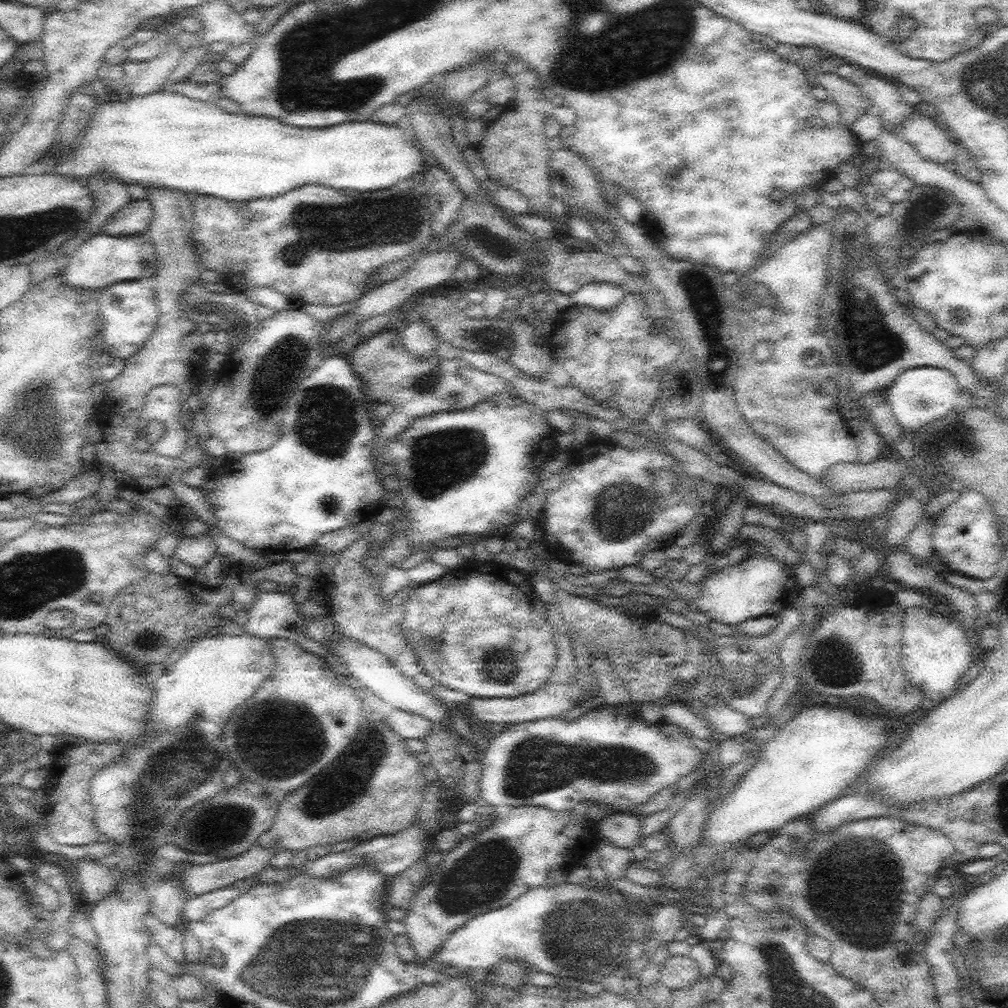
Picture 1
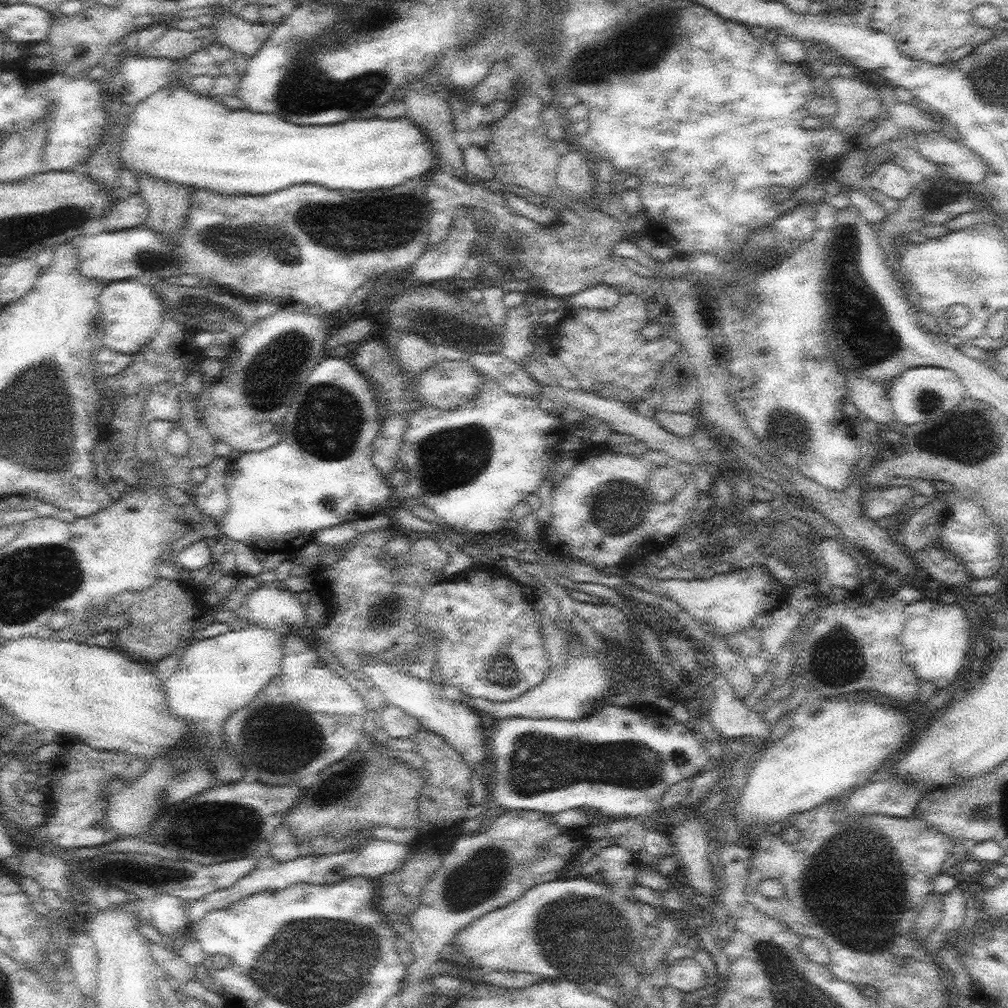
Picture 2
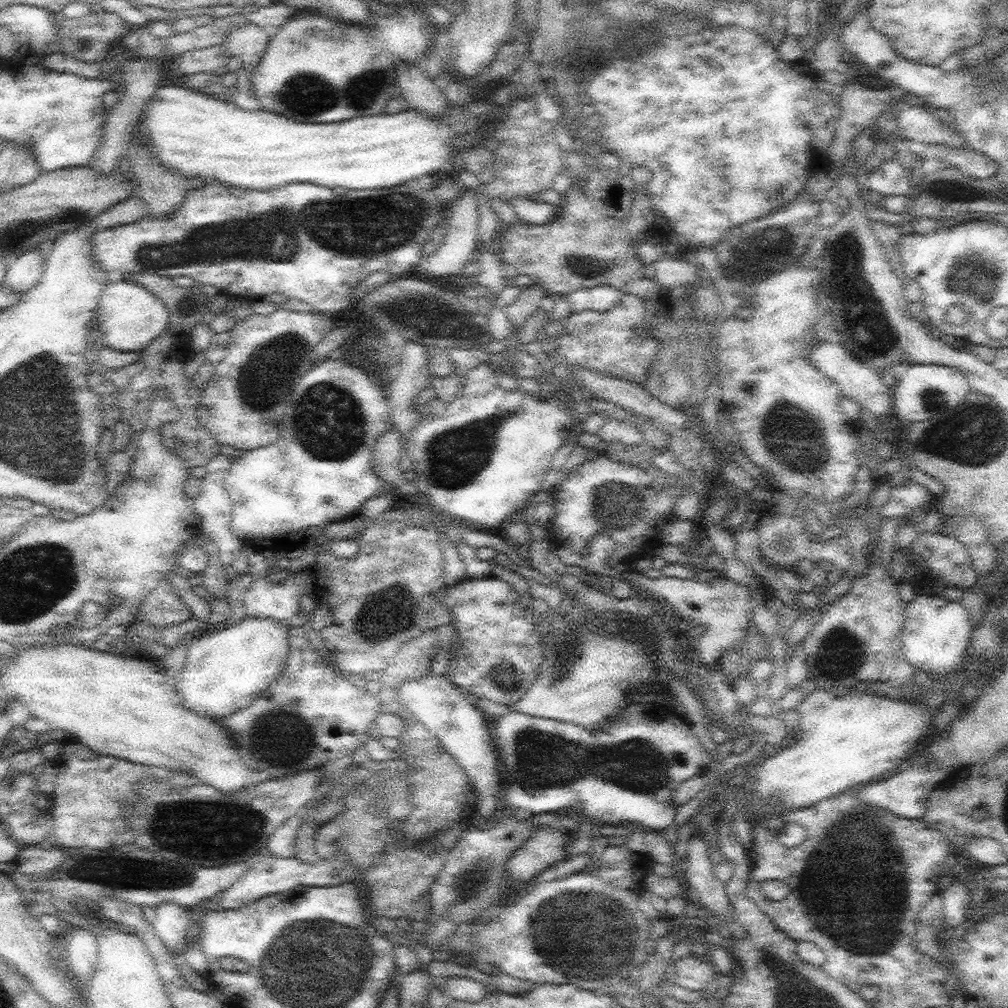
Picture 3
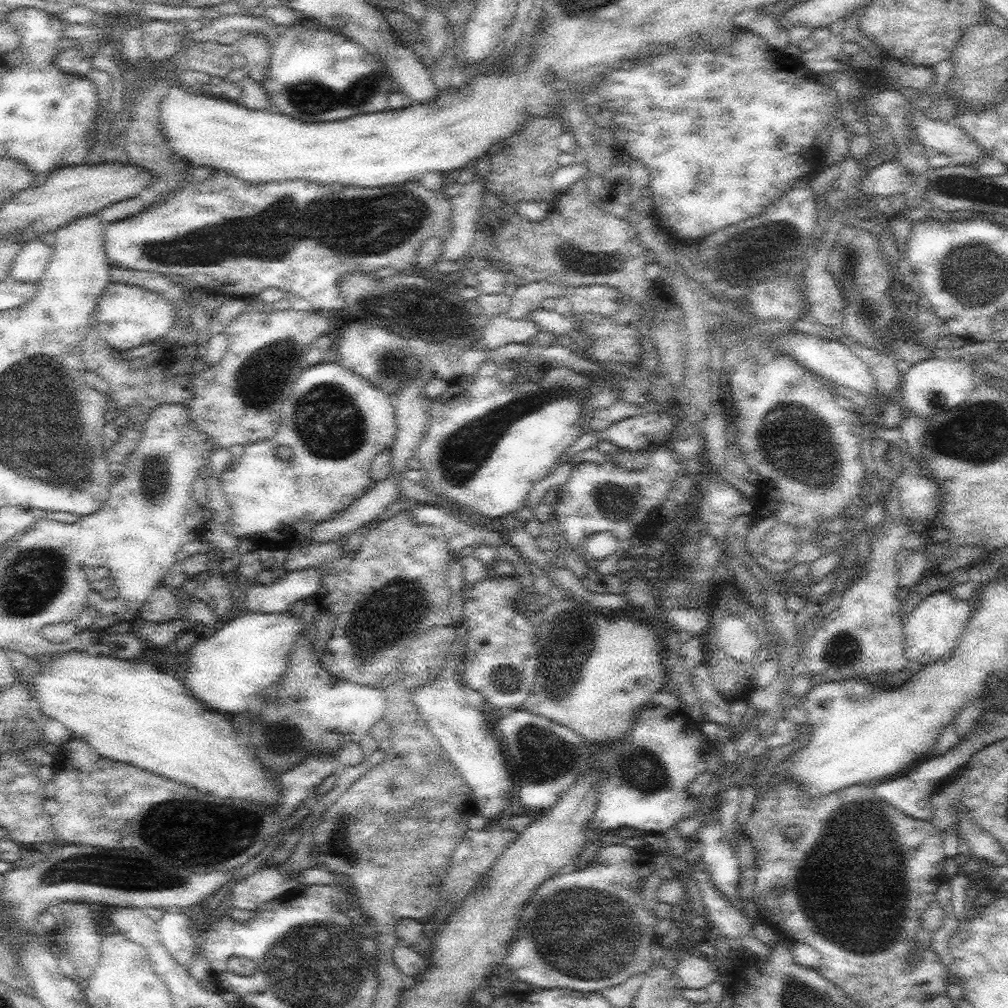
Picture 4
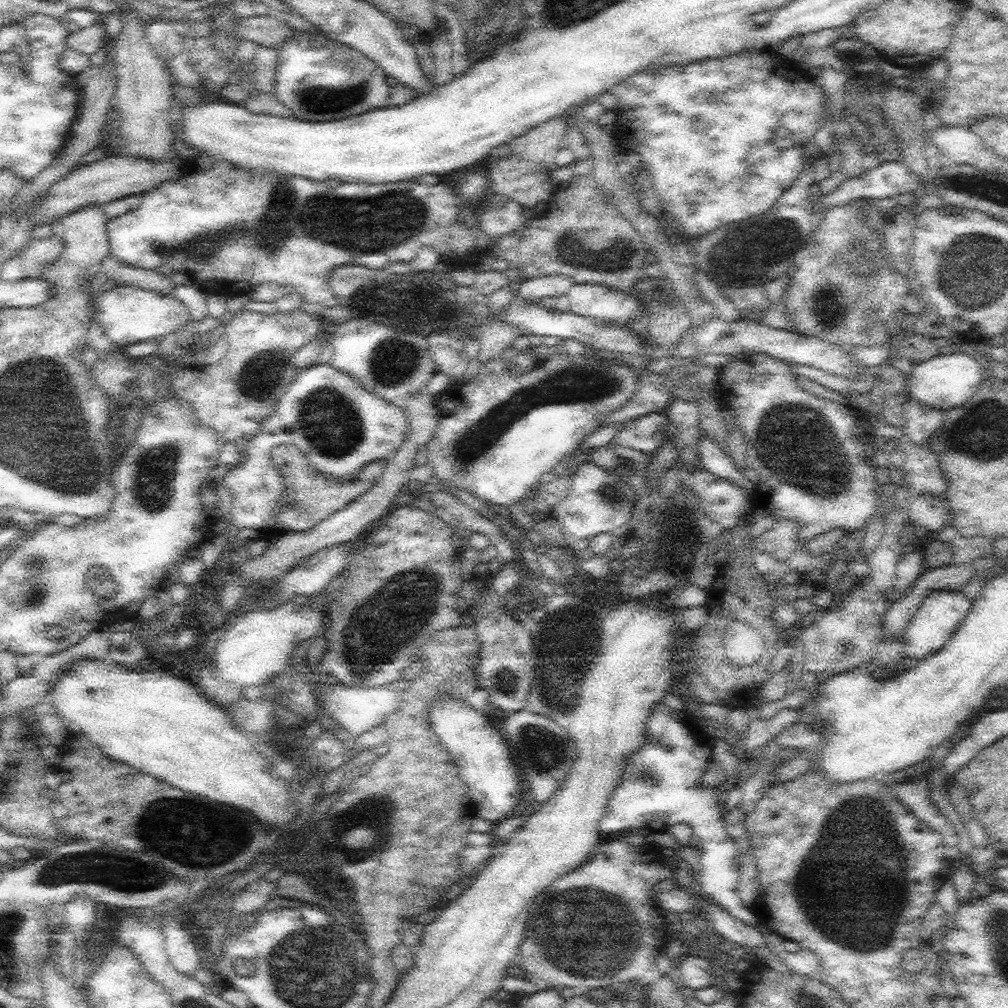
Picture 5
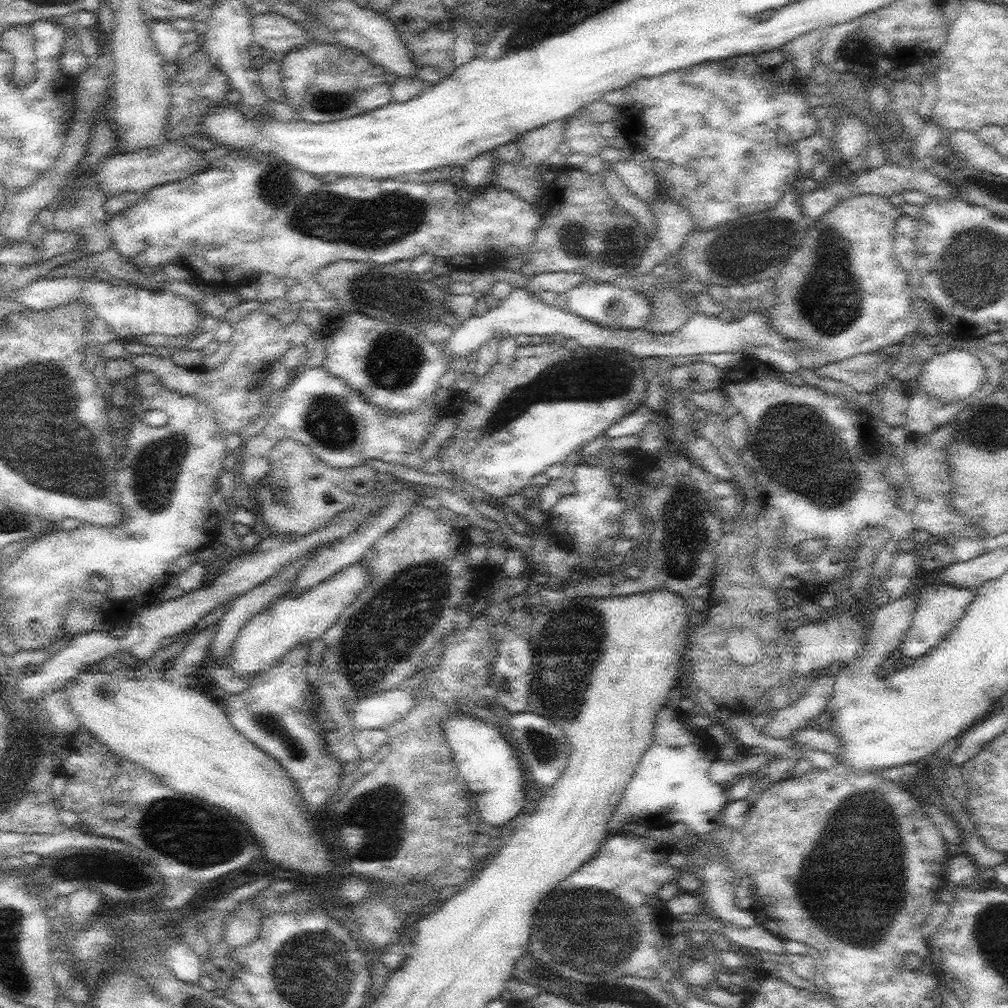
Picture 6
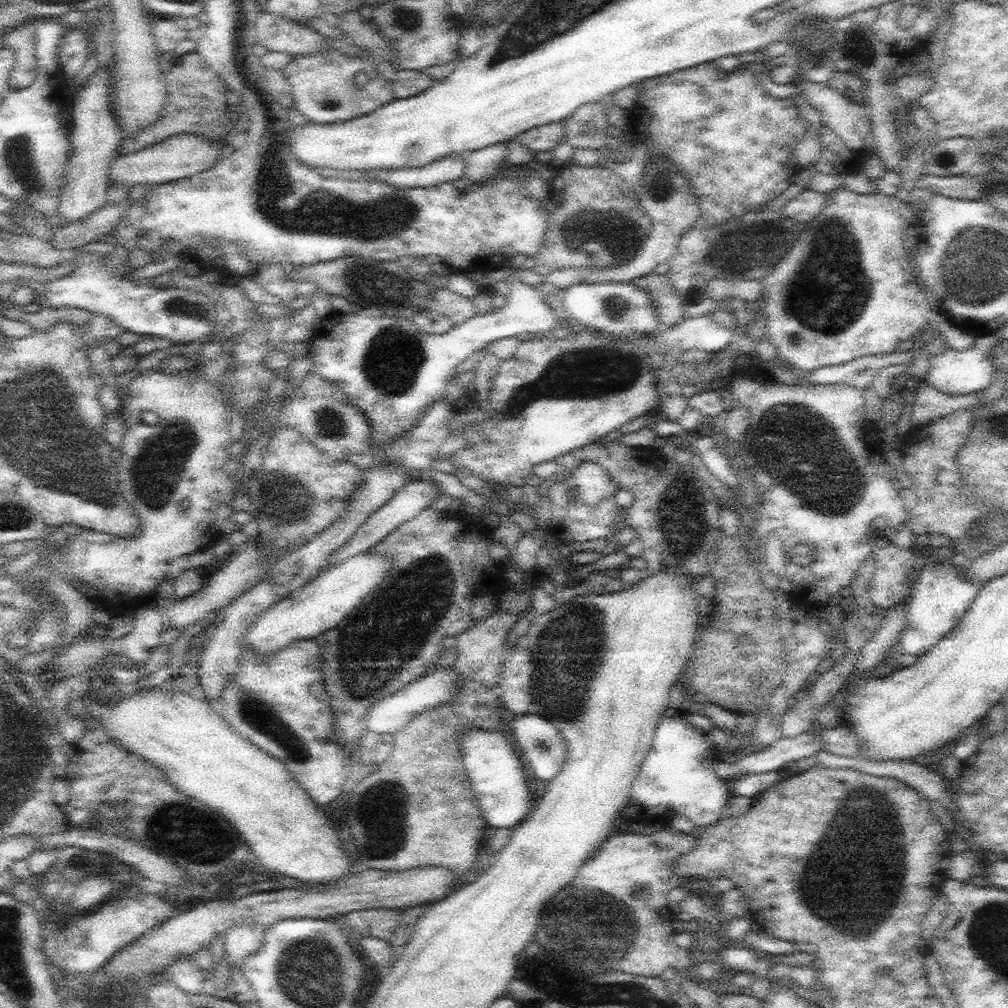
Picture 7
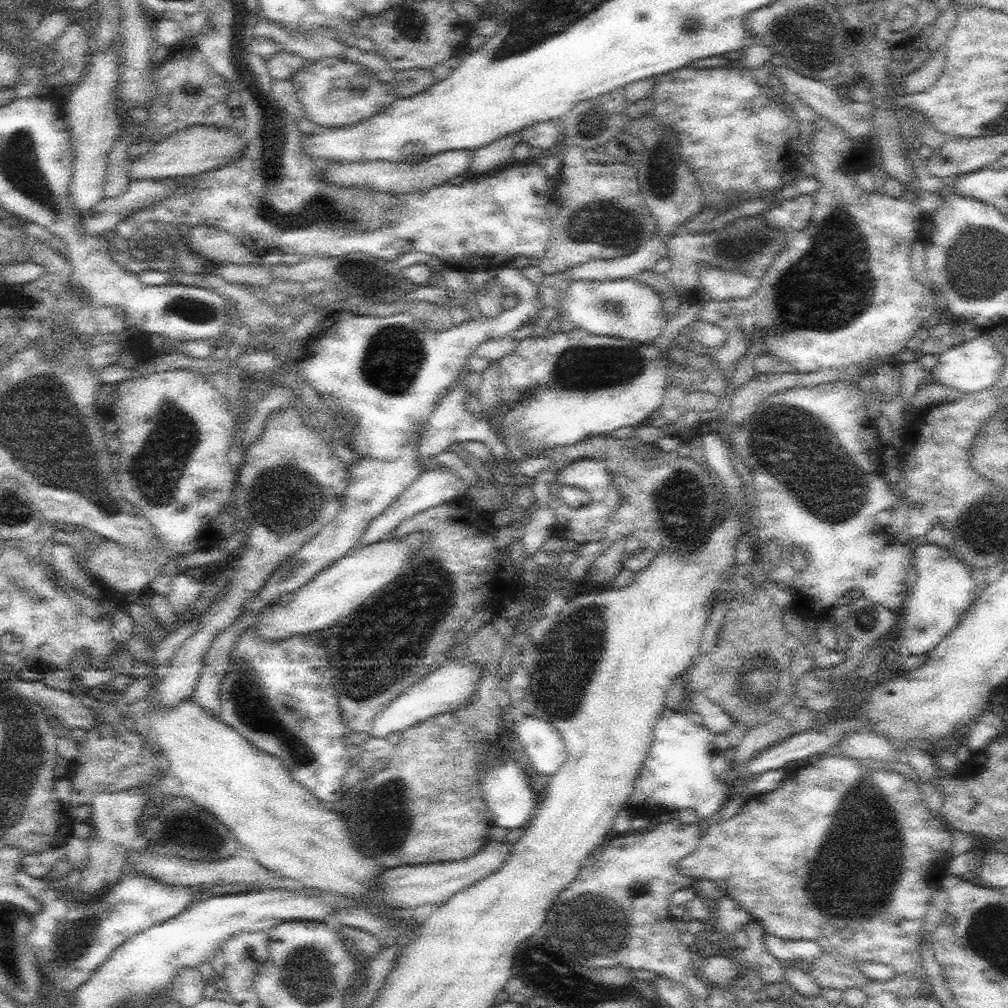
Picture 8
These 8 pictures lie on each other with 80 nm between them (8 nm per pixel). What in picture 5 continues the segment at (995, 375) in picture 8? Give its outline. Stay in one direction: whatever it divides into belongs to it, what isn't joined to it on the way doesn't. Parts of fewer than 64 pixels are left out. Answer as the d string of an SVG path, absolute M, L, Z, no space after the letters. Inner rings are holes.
M964 352L938 354L915 366L908 375L909 398L922 402L928 408L948 412L950 409L961 406L976 394L986 375L982 374L981 370L982 367L978 360Z

